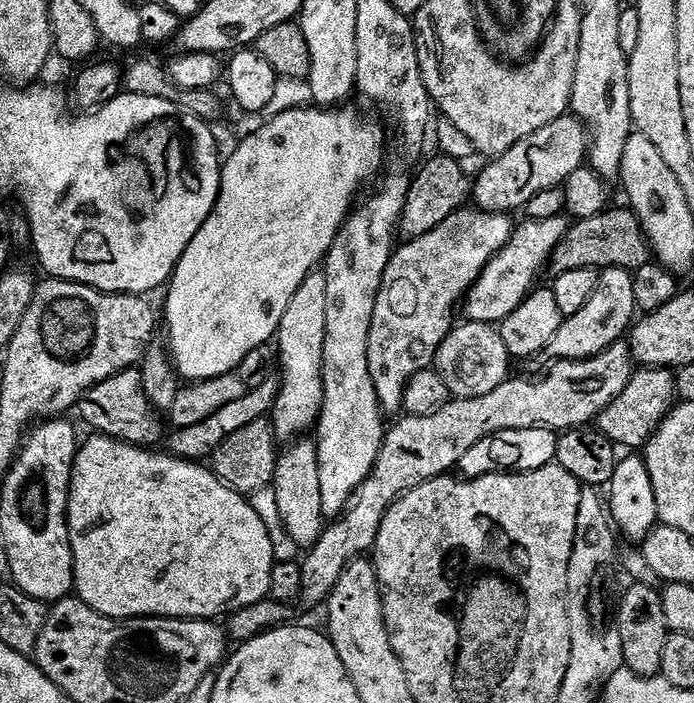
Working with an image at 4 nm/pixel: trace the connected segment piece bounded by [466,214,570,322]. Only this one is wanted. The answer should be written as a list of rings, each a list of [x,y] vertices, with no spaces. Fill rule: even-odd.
[[[557,214],[550,218],[542,218],[541,220],[525,219],[525,224],[517,223],[515,225],[510,242],[506,242],[506,246],[502,251],[492,259],[491,262],[482,270],[482,274],[472,285],[472,291],[466,297],[466,305],[468,304],[468,320],[483,320],[485,322],[500,322],[500,319],[510,318],[518,310],[518,306],[522,306],[522,302],[537,287],[539,278],[543,272],[549,267],[554,250],[564,243],[564,236],[570,227],[570,220],[564,217],[564,214]]]

